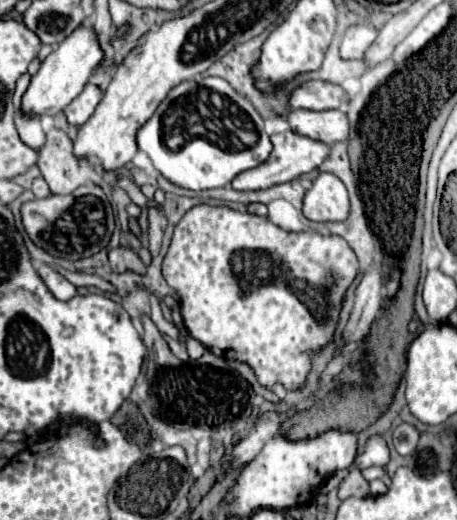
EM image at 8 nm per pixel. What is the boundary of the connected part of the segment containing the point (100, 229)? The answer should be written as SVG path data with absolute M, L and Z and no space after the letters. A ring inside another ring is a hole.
M96 184L80 186L66 196L50 194L42 200L24 202L20 214L26 234L38 248L70 262L94 256L96 252L106 248L114 230L114 214L110 202L102 188Z

